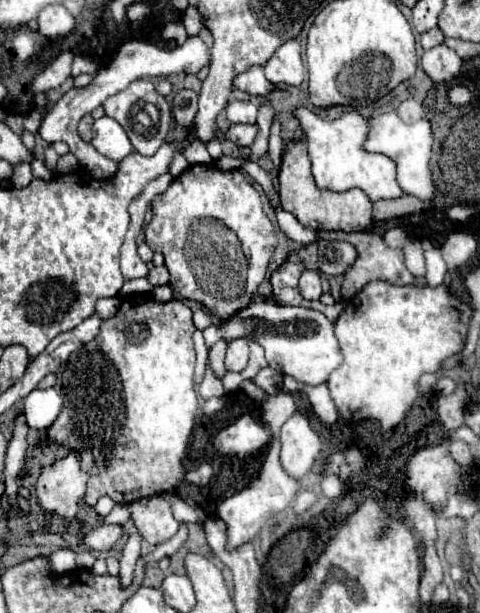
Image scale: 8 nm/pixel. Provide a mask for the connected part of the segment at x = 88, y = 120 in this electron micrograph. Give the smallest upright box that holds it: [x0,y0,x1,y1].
[78,115,94,141]

